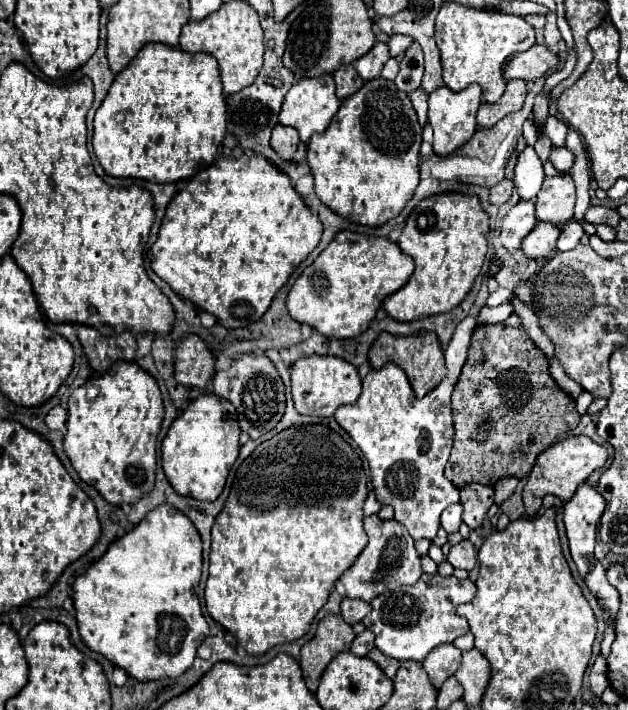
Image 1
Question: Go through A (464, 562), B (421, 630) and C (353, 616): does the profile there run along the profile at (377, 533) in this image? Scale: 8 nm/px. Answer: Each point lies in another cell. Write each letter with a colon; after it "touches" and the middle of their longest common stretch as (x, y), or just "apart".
A: apart
B: touches (397, 586)
C: touches (359, 599)

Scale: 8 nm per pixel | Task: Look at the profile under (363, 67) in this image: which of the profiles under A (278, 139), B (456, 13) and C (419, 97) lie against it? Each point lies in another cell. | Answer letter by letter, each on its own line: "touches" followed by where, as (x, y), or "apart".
A: apart
B: apart
C: apart

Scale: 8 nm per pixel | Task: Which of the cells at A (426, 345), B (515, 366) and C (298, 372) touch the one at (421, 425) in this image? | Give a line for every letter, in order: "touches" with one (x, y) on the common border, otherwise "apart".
A: touches (409, 380)
B: touches (452, 413)
C: touches (352, 403)

